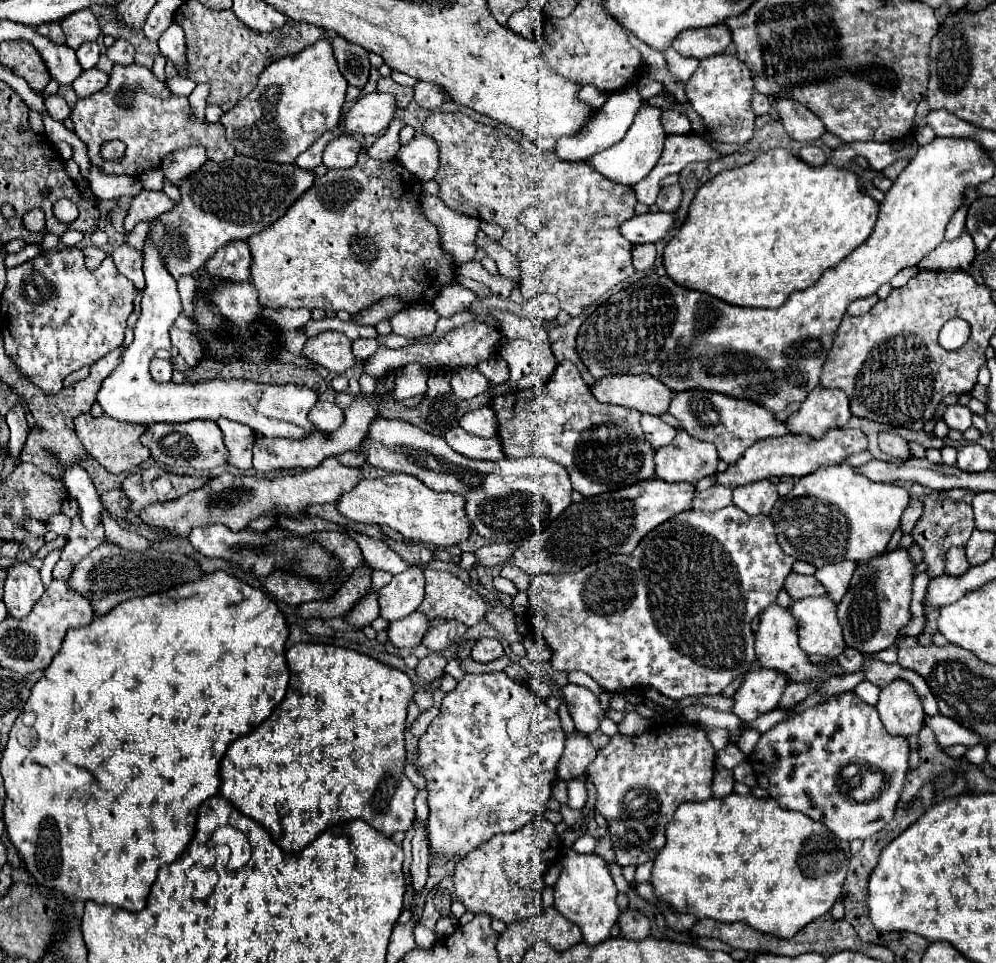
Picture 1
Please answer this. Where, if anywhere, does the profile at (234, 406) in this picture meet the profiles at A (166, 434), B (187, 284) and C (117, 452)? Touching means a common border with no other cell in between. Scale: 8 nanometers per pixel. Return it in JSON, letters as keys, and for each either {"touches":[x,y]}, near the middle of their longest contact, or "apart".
{"A":{"touches":[181,422]},"B":{"touches":[179,296]},"C":{"touches":[124,421]}}

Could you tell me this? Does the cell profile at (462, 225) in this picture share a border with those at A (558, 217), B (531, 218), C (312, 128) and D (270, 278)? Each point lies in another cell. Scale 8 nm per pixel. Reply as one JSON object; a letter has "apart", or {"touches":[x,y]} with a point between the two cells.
{"A":{"touches":[455,210]},"B":"apart","C":"apart","D":{"touches":[437,232]}}

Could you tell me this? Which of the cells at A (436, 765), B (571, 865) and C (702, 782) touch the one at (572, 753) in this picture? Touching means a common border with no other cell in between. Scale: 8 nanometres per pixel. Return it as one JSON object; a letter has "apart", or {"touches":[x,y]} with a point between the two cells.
{"A":{"touches":[560,757]},"B":"apart","C":{"touches":[591,762]}}

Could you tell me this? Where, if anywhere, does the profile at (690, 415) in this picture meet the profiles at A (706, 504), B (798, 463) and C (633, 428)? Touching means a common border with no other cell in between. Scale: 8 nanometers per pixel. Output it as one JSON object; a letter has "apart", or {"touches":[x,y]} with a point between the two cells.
{"A":"apart","B":{"touches":[754,444]},"C":"apart"}

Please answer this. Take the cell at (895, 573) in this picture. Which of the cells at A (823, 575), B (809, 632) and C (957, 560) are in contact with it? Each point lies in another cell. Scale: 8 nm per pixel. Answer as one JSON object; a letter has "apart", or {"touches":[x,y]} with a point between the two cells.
{"A":{"touches":[849,584]},"B":{"touches":[840,626]},"C":"apart"}

